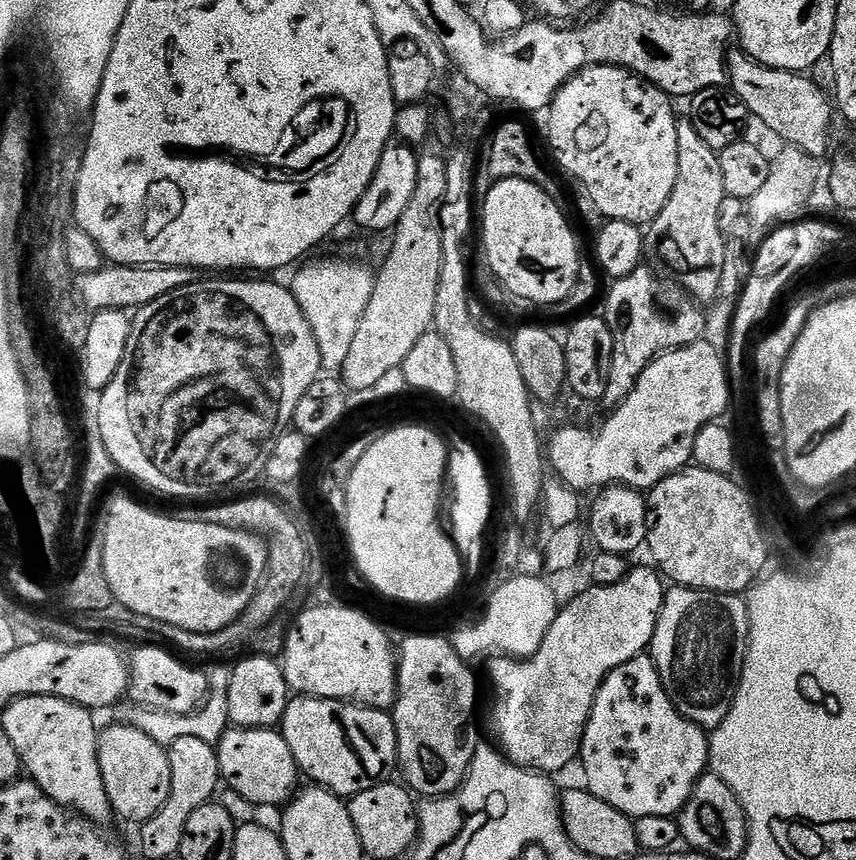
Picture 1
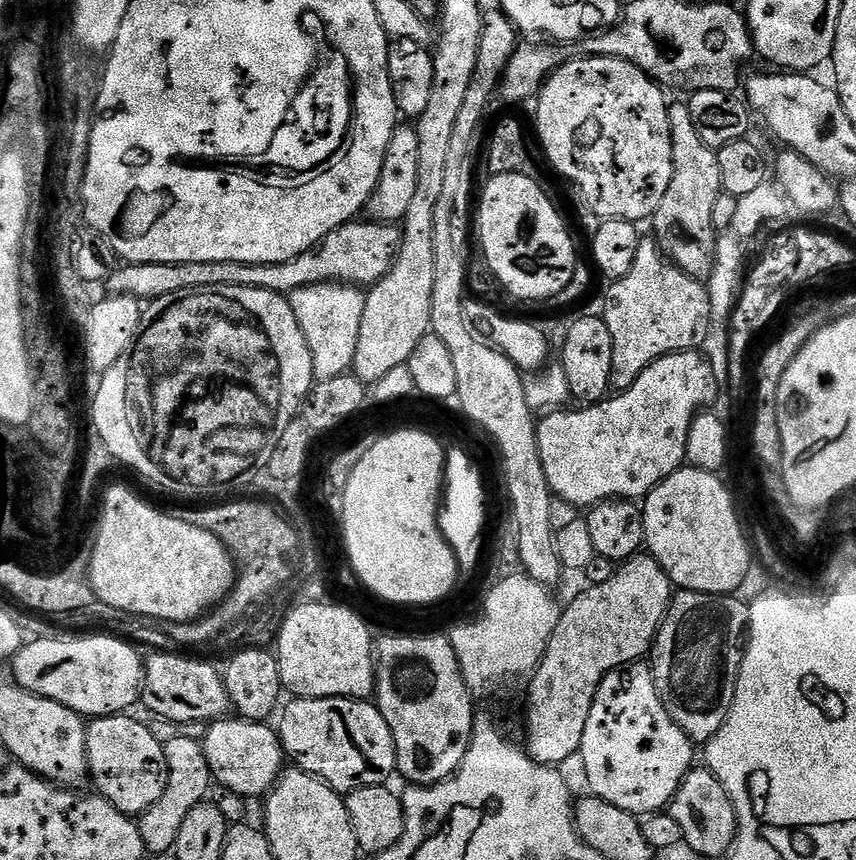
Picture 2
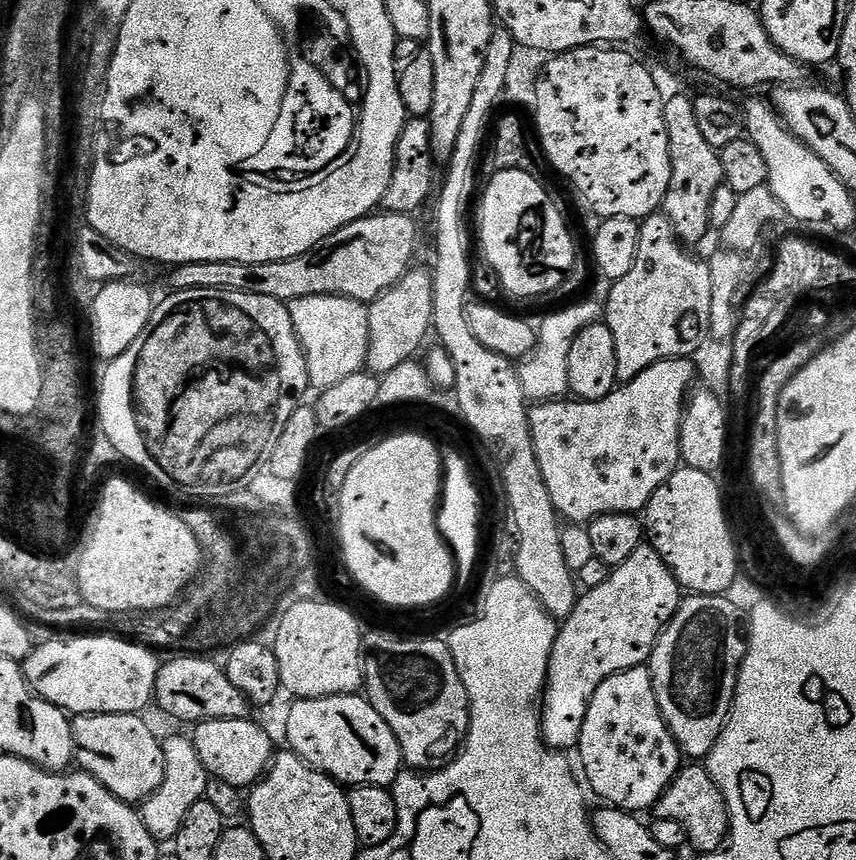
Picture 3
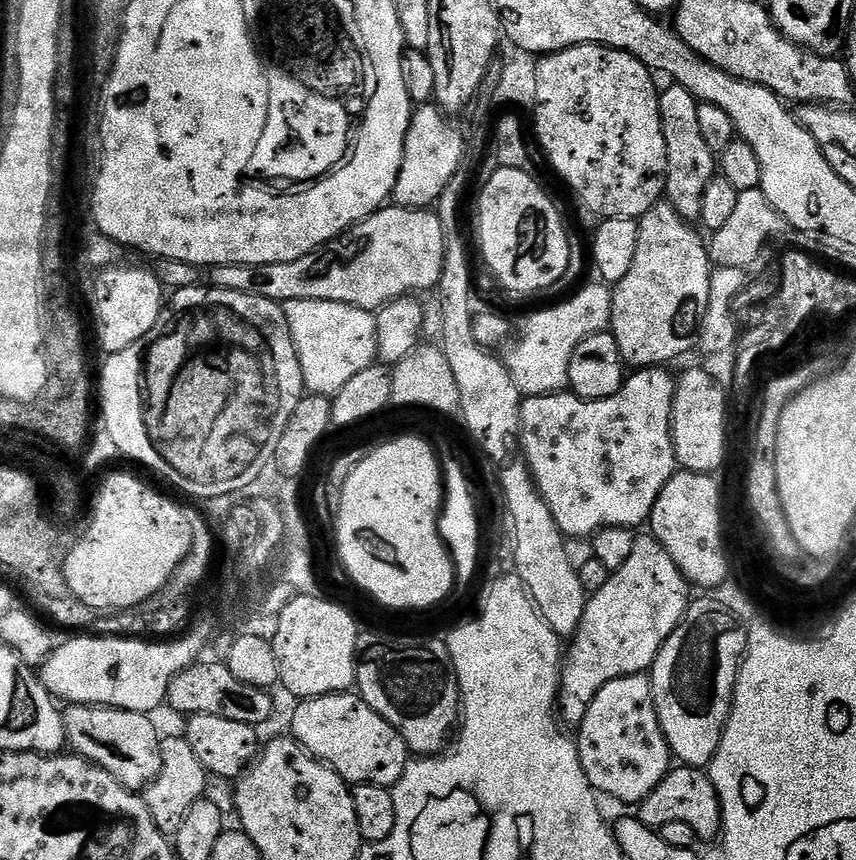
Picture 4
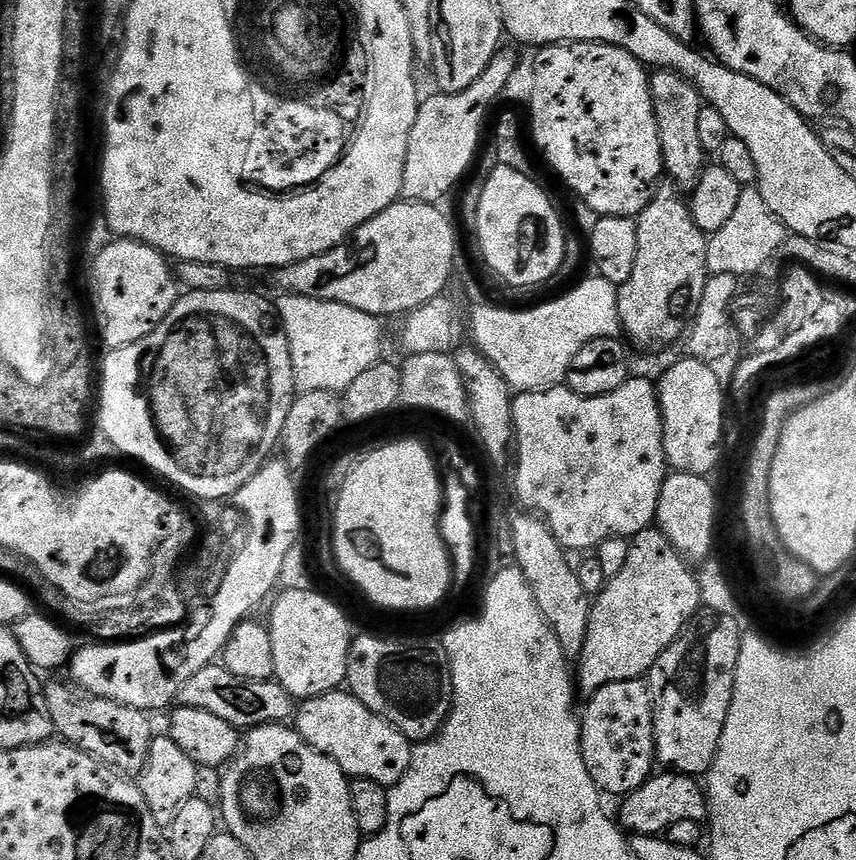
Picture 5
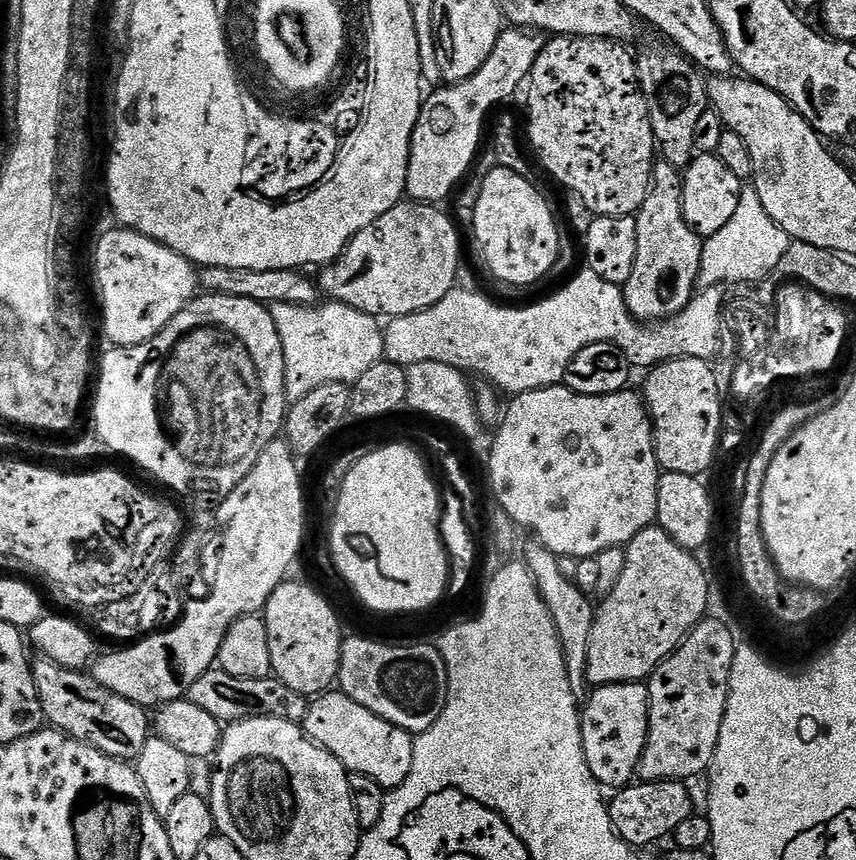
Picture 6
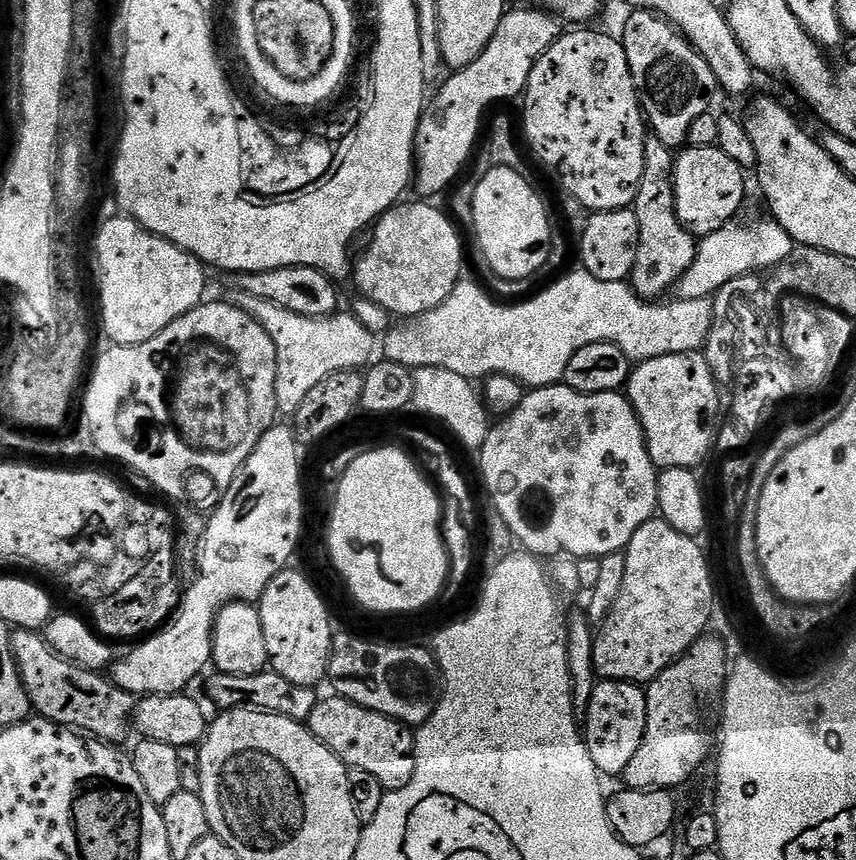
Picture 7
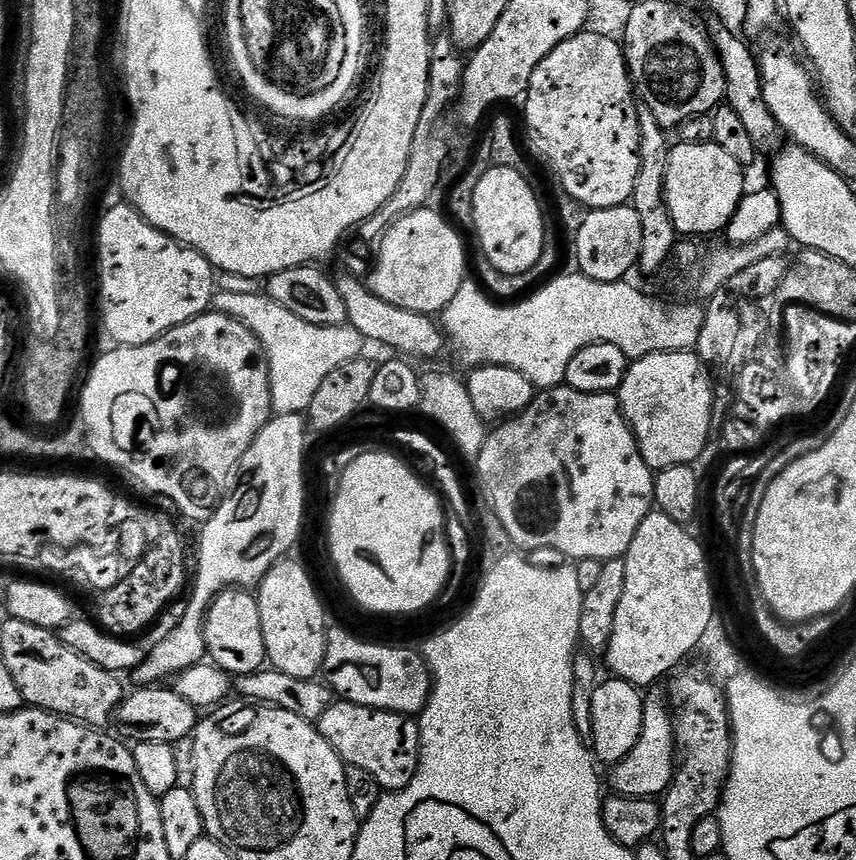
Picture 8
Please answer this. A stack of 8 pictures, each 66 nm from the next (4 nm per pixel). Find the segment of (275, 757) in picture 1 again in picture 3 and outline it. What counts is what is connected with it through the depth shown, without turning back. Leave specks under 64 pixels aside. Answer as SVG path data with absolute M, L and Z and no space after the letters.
M255 719L247 720L201 720L195 725L194 731L191 733L191 740L198 750L198 758L202 758L202 766L206 766L209 777L221 780L222 782L230 782L230 786L241 790L251 789L257 780L263 777L268 771L274 759L274 747L272 748L272 740L268 737L268 732L260 724L255 724Z

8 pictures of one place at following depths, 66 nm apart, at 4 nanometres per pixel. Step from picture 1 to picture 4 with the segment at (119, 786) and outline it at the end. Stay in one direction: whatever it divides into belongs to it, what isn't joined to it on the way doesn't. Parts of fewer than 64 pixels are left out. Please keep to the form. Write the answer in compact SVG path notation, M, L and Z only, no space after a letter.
M73 704L63 709L62 715L71 751L106 770L122 786L143 790L162 770L162 736L156 733L151 715L121 708L98 708L95 704Z

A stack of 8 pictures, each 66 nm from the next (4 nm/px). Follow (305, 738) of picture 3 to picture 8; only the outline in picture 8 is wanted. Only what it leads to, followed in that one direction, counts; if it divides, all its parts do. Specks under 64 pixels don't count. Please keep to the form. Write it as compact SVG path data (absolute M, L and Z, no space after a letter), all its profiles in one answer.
M337 699L328 707L326 714L322 714L318 727L322 738L330 742L330 746L338 753L345 765L353 764L358 766L358 770L366 770L366 774L374 777L385 793L401 792L406 786L410 786L420 761L420 726L413 717L358 706L348 700Z

